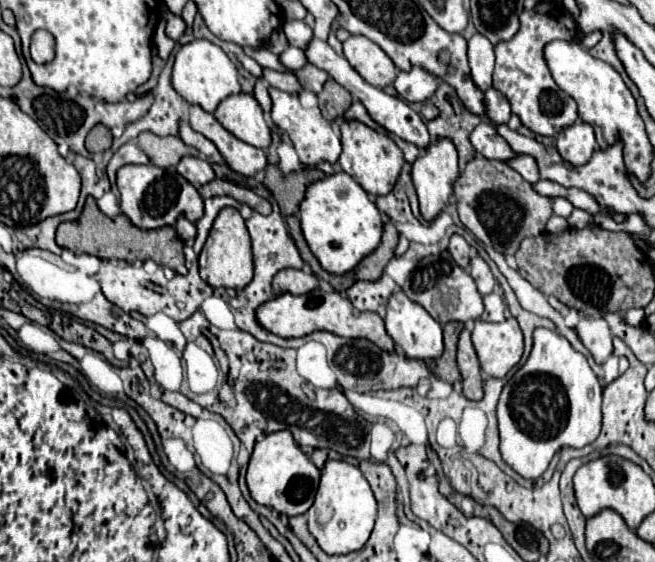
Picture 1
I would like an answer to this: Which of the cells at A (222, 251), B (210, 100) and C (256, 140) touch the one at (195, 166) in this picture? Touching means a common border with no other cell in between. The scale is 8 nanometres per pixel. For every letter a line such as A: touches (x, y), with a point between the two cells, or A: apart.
A: apart
B: apart
C: apart

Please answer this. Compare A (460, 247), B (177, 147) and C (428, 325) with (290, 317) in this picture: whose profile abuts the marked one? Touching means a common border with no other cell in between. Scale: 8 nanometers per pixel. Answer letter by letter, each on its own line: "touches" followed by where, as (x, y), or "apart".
A: apart
B: apart
C: touches (389, 334)

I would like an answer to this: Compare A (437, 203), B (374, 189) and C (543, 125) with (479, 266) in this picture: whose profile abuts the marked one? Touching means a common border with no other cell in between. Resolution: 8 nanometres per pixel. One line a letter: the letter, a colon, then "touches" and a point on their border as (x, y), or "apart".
A: apart
B: apart
C: apart

